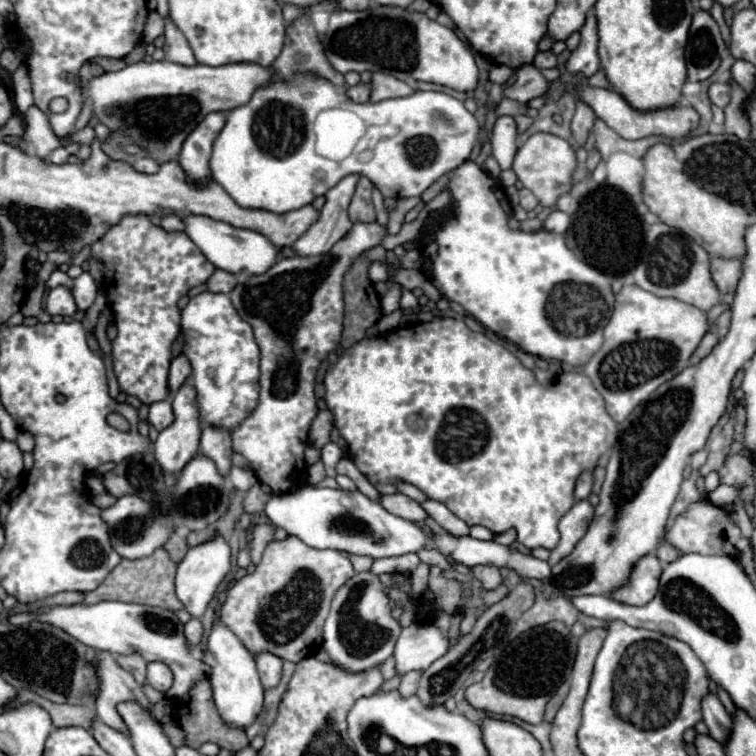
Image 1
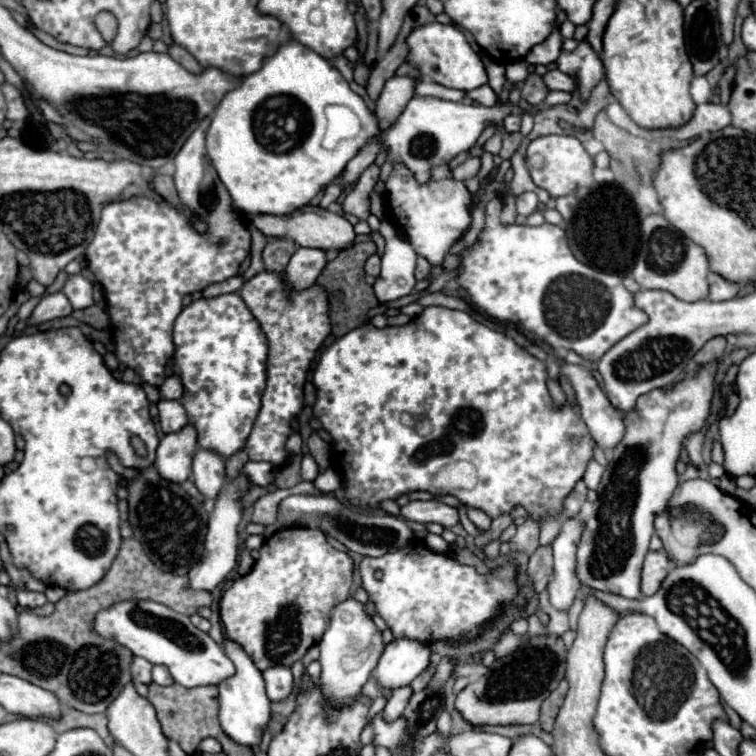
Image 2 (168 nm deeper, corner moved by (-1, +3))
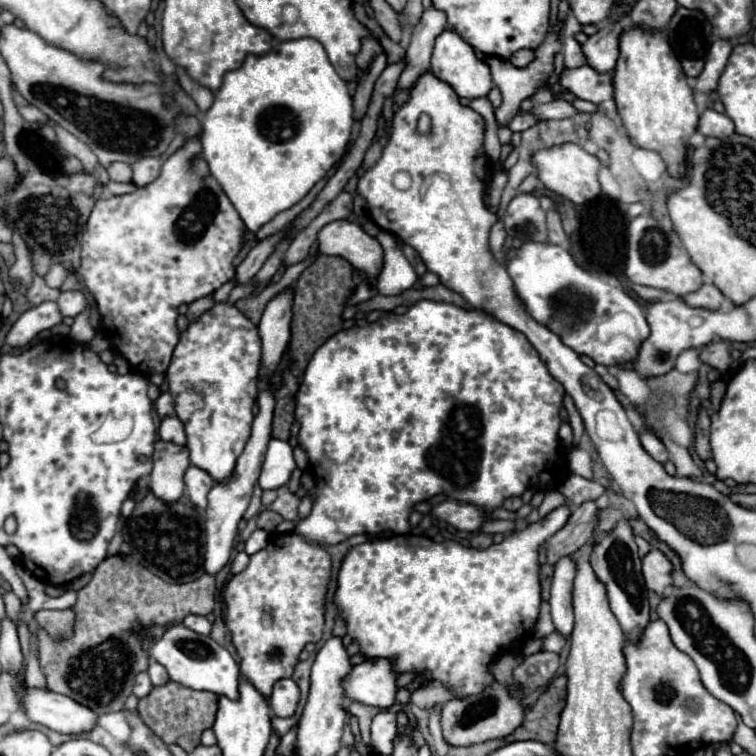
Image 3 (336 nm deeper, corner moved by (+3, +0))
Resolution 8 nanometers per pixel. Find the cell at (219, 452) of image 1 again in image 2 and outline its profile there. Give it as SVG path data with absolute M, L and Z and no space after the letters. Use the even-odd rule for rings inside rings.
M198 449L192 467L198 491L208 497L218 497L226 481L226 459L216 451Z

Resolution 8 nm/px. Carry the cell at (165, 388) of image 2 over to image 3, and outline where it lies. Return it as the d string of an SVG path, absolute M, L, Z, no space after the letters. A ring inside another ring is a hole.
M162 392L156 400L156 412L160 418L168 418L174 414L174 398L168 392Z

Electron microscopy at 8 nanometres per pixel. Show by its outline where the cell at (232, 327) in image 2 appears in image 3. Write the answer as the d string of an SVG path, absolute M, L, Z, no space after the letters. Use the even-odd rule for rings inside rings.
M226 302L214 304L212 310L202 314L198 322L192 322L186 332L182 332L180 342L174 350L170 368L166 370L168 392L176 404L176 416L182 420L186 430L186 448L190 450L190 462L196 468L208 472L216 482L226 482L234 474L238 456L250 436L250 426L254 420L252 406L258 396L258 370L260 370L262 342L258 338L258 328L236 308Z

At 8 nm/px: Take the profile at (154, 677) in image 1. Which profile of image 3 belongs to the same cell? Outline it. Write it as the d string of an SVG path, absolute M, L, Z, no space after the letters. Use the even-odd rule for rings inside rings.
M152 662L152 664L150 664L148 674L150 674L150 680L152 680L154 686L162 686L162 684L166 684L166 682L170 680L166 668L164 668L162 664L158 664L158 662Z

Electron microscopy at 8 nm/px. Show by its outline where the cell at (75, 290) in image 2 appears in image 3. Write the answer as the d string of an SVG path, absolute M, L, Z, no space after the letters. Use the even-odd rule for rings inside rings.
M62 292L58 298L58 308L62 316L78 316L86 310L86 298L82 292Z

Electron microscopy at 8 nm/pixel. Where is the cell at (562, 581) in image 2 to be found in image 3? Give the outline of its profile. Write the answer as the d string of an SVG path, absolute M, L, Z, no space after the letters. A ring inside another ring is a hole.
M564 556L556 562L556 570L552 576L552 590L550 590L550 606L556 632L564 638L568 638L574 628L574 612L572 612L574 574L576 574L576 562L570 556Z

